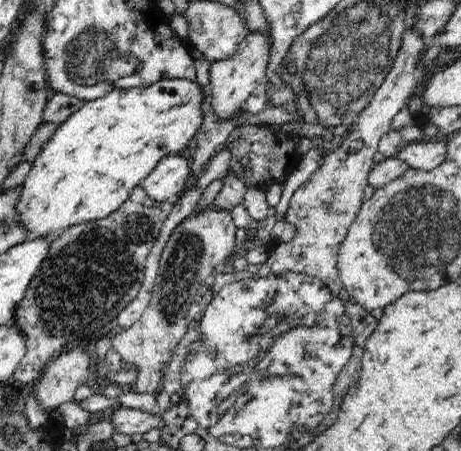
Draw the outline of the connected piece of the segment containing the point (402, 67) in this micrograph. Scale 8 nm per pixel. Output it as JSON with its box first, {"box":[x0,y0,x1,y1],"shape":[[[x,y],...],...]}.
{"box":[236,27,426,427],"shape":[[[408,27],[401,38],[399,51],[393,59],[391,69],[385,77],[385,81],[374,91],[373,99],[369,99],[369,107],[359,113],[357,120],[343,138],[338,139],[337,144],[322,156],[317,170],[311,178],[297,188],[291,196],[284,220],[294,228],[295,237],[293,241],[286,244],[277,244],[273,254],[265,263],[261,264],[258,273],[252,274],[246,270],[236,273],[236,281],[252,277],[265,277],[280,272],[297,272],[315,276],[332,290],[333,295],[342,301],[346,311],[349,313],[351,328],[353,330],[353,351],[347,365],[336,375],[333,384],[334,403],[333,411],[325,417],[325,425],[329,427],[339,413],[342,399],[350,391],[356,382],[362,366],[362,357],[366,341],[377,327],[378,319],[369,315],[369,311],[357,305],[350,293],[344,288],[337,267],[337,256],[341,243],[347,236],[349,226],[357,217],[358,211],[363,203],[365,188],[368,186],[369,173],[374,169],[373,157],[378,151],[379,141],[383,135],[392,131],[392,121],[395,115],[409,101],[413,95],[414,88],[422,81],[424,74],[419,71],[418,61],[422,51],[426,48],[424,38],[420,33]]]}

